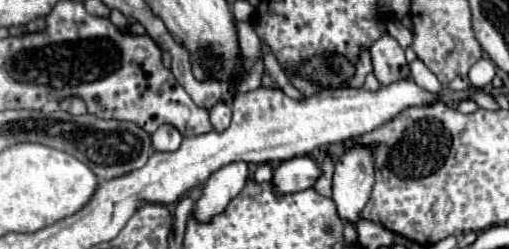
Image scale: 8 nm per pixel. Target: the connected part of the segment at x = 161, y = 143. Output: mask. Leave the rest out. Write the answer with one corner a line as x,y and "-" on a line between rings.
162,125
156,133
152,133
152,147
156,151
176,151
182,143
182,135
176,127

